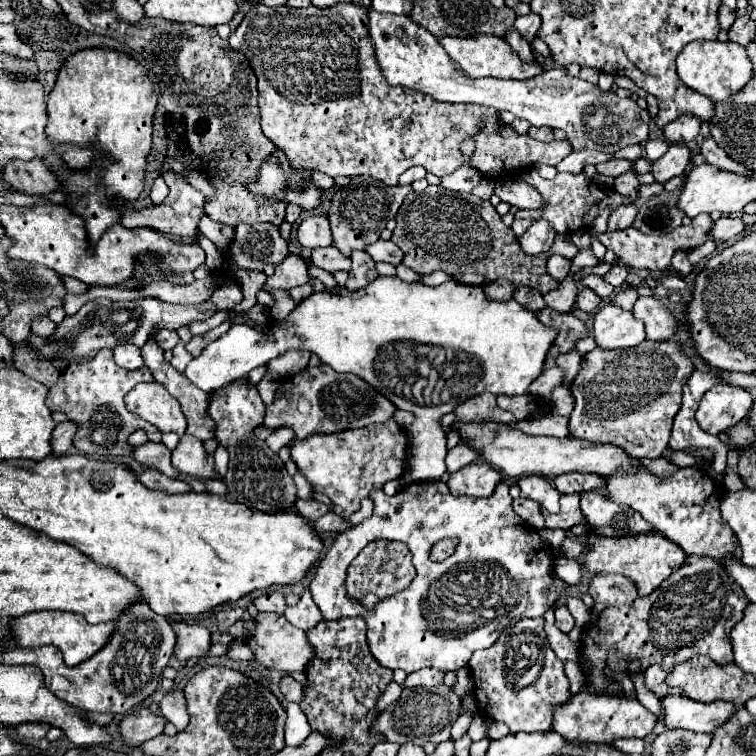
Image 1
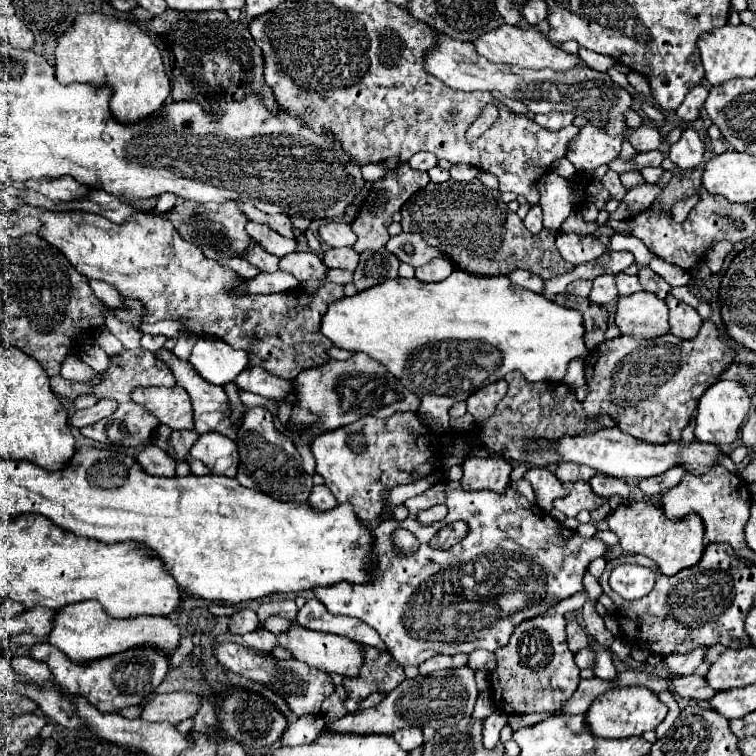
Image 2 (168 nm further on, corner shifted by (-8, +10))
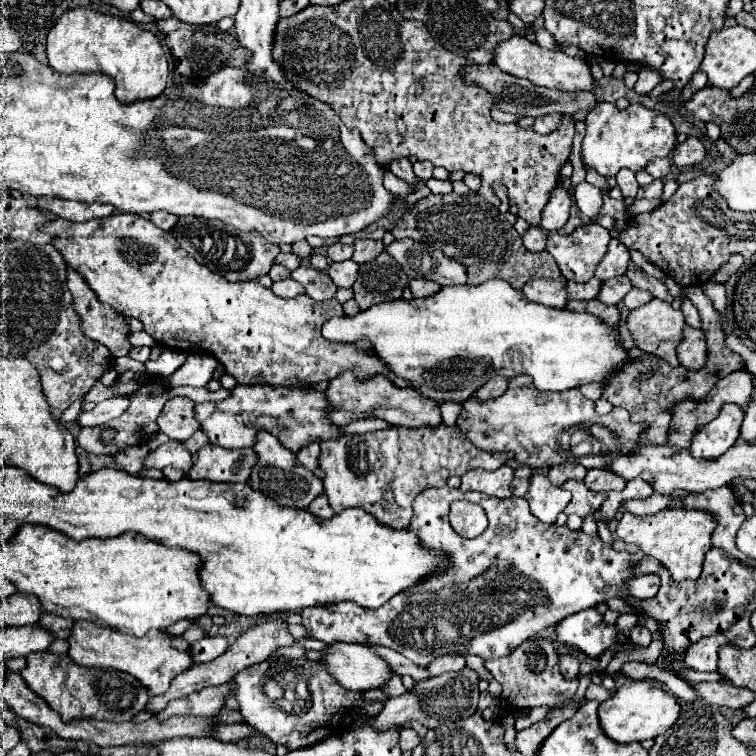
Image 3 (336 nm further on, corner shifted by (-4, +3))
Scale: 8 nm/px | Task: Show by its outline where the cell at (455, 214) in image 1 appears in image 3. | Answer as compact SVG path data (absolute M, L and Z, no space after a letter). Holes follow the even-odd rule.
M476 192L460 196L450 194L430 194L420 200L392 230L394 238L412 238L442 250L448 258L460 260L468 270L468 284L478 286L490 278L506 280L512 288L522 290L528 280L536 278L560 278L560 268L552 256L532 254L524 248L522 236L514 230L504 216L488 204Z

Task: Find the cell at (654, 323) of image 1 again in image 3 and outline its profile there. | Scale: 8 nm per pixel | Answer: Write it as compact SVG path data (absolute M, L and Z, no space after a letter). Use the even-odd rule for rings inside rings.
M690 326L684 328L684 340L678 346L678 360L688 370L700 370L706 364L706 336L702 330L694 330Z

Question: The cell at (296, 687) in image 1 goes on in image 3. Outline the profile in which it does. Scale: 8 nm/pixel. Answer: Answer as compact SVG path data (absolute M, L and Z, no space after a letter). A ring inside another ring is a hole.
M270 656L262 664L254 664L252 668L242 670L234 678L234 684L236 684L236 700L240 704L240 714L244 722L256 728L258 732L266 734L272 742L284 744L288 750L308 748L308 744L318 744L320 740L326 740L328 736L336 734L340 730L338 714L342 712L342 708L344 714L360 708L366 716L374 716L384 706L384 702L366 702L362 692L348 692L346 688L342 688L320 662L312 662L312 678L310 678L310 662L306 658L290 660L284 656ZM262 678L264 686L268 680L276 680L280 684L284 694L288 694L288 708L282 706L284 698L270 698L266 694Z

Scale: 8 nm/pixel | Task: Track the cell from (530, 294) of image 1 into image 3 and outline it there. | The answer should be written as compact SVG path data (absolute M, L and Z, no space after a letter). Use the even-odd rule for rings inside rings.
M610 240L606 256L600 260L600 264L596 268L596 278L608 280L608 278L620 276L626 272L628 264L630 264L628 248L624 244L620 244L620 240Z

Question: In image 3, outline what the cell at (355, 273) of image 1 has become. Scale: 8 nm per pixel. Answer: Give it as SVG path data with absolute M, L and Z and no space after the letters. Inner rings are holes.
M382 252L376 260L360 266L358 280L352 290L354 300L360 304L360 310L368 310L374 304L402 298L406 286L406 272L400 268L400 264L396 264L396 260L388 252Z

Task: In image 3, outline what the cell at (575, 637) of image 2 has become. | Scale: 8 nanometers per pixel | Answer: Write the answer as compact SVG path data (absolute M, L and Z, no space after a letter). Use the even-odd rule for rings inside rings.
M574 656L560 658L560 672L564 672L564 676L568 676L568 680L578 676L578 668L580 668L580 662Z

